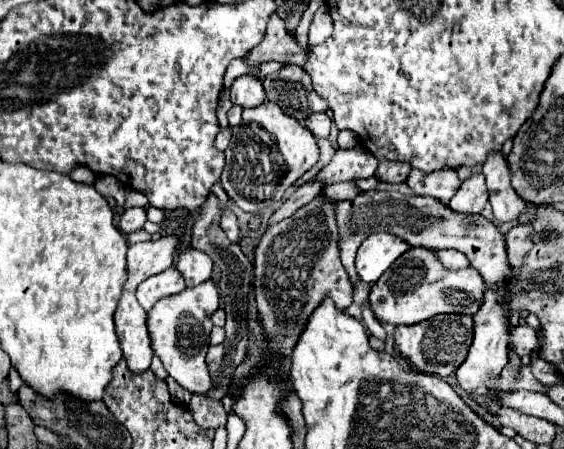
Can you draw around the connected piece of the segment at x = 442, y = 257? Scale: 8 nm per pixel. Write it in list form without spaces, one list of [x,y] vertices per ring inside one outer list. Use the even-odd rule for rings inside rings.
[[[436,250],[436,258],[442,262],[444,268],[450,268],[450,270],[460,270],[470,266],[468,258],[456,250]]]

